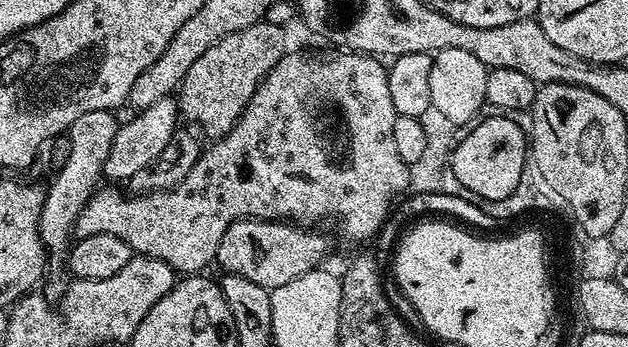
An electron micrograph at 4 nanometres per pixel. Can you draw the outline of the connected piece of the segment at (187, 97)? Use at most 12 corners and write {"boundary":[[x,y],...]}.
{"boundary":[[262,20],[211,44],[183,76],[180,117],[227,133],[287,53]]}

